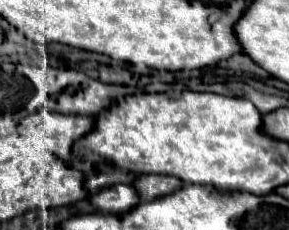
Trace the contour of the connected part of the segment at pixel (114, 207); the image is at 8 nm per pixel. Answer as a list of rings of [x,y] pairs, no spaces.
[[[115,184],[111,188],[103,188],[101,192],[93,194],[93,198],[89,198],[89,200],[101,212],[121,214],[123,210],[131,210],[131,206],[139,204],[139,194],[135,194],[135,190],[131,190],[131,184]]]

